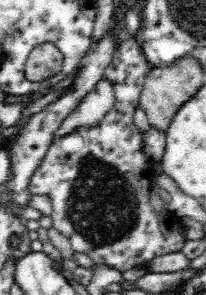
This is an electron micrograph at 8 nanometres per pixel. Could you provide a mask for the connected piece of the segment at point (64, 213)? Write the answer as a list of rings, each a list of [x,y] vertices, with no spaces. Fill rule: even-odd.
[[[130,36],[122,41],[112,57],[112,62],[103,72],[103,78],[112,83],[115,92],[115,103],[112,110],[104,114],[104,118],[98,124],[78,126],[71,134],[55,139],[28,185],[30,196],[34,194],[50,196],[53,205],[52,227],[68,238],[72,250],[85,253],[95,264],[107,264],[122,273],[136,266],[145,266],[150,259],[155,259],[156,256],[181,251],[186,241],[186,238],[180,234],[180,228],[174,228],[174,230],[170,228],[174,226],[171,215],[161,215],[154,212],[150,206],[151,180],[155,177],[155,170],[148,157],[143,154],[141,133],[134,125],[133,118],[151,67],[138,39]],[[120,48],[124,52],[122,58],[118,54]],[[136,50],[140,50],[142,56],[136,56]]]

